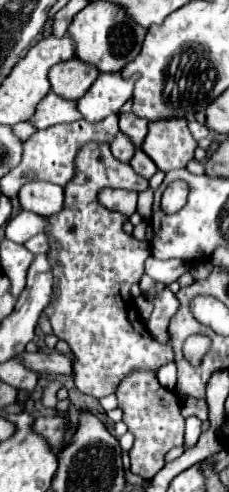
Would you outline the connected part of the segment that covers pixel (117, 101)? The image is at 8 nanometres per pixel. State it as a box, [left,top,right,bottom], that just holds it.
[78,72,134,122]

